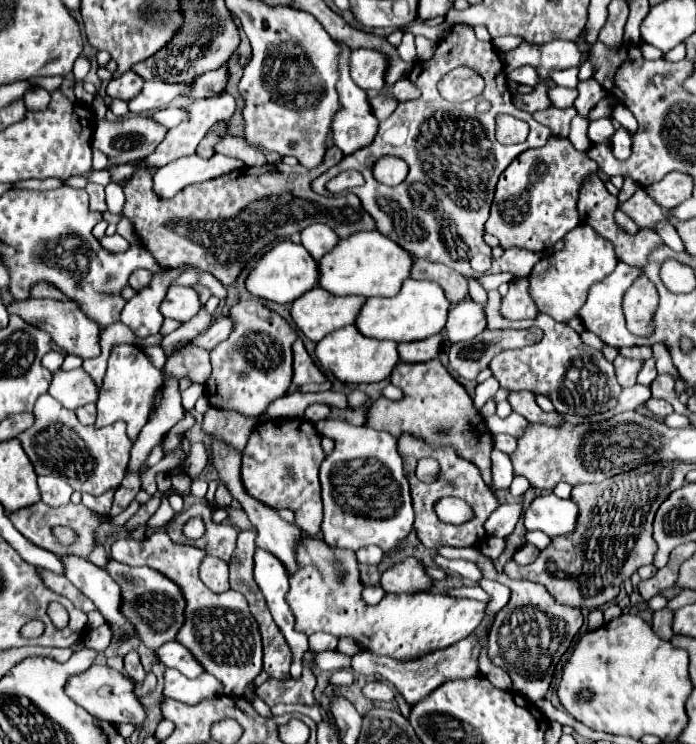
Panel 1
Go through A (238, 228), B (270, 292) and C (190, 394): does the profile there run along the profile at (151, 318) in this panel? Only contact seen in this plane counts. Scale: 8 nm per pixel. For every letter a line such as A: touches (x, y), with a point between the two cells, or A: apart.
A: touches (171, 268)
B: apart
C: apart

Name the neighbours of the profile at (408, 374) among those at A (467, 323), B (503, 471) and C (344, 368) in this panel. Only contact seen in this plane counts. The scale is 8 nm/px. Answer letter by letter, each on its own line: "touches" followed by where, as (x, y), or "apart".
A: apart
B: touches (491, 466)
C: touches (392, 371)

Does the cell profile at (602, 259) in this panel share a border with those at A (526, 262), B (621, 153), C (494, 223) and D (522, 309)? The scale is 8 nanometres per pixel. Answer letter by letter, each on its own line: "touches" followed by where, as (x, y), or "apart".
A: touches (538, 261)
B: apart
C: touches (571, 229)
D: touches (531, 296)

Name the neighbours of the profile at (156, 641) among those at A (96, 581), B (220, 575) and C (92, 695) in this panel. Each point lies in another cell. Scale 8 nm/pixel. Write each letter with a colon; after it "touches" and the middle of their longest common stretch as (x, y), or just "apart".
A: touches (121, 601)
B: apart
C: apart

